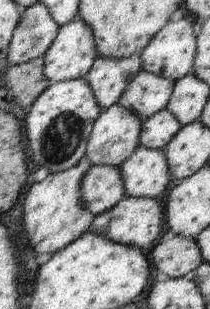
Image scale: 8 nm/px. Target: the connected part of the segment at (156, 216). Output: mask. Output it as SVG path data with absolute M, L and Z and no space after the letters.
M127 195L121 202L117 202L114 208L103 212L103 214L95 215L90 231L101 236L107 236L118 244L126 246L135 246L143 250L149 248L152 243L161 235L167 235L166 221L164 220L163 207L159 199L151 199L148 197L134 198Z

